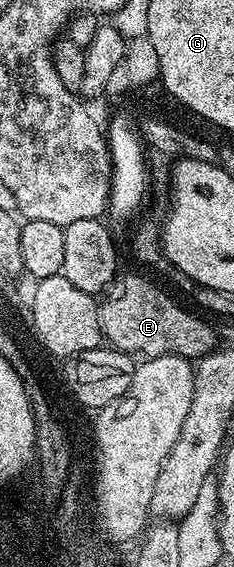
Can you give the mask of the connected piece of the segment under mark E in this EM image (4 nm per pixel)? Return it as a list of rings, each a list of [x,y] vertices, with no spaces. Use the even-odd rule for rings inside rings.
[[[139,274],[116,277],[105,297],[104,302],[98,303],[99,332],[110,349],[135,356],[144,354],[147,358],[171,354],[188,360],[198,360],[216,349],[215,330],[209,323],[178,306],[161,287]]]

